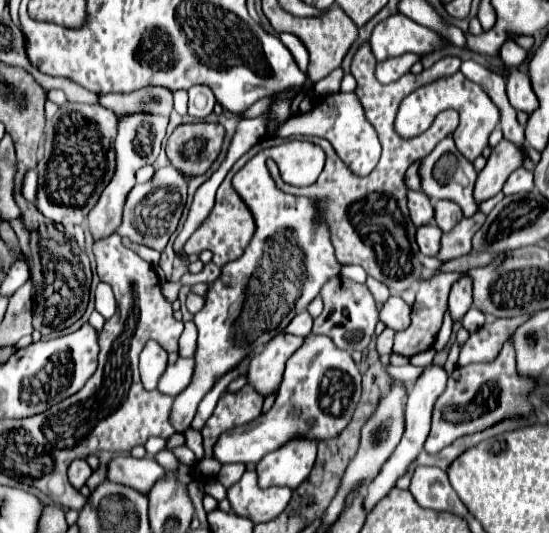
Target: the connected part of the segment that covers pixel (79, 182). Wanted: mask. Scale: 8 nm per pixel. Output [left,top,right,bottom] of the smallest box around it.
[35,103,117,225]

